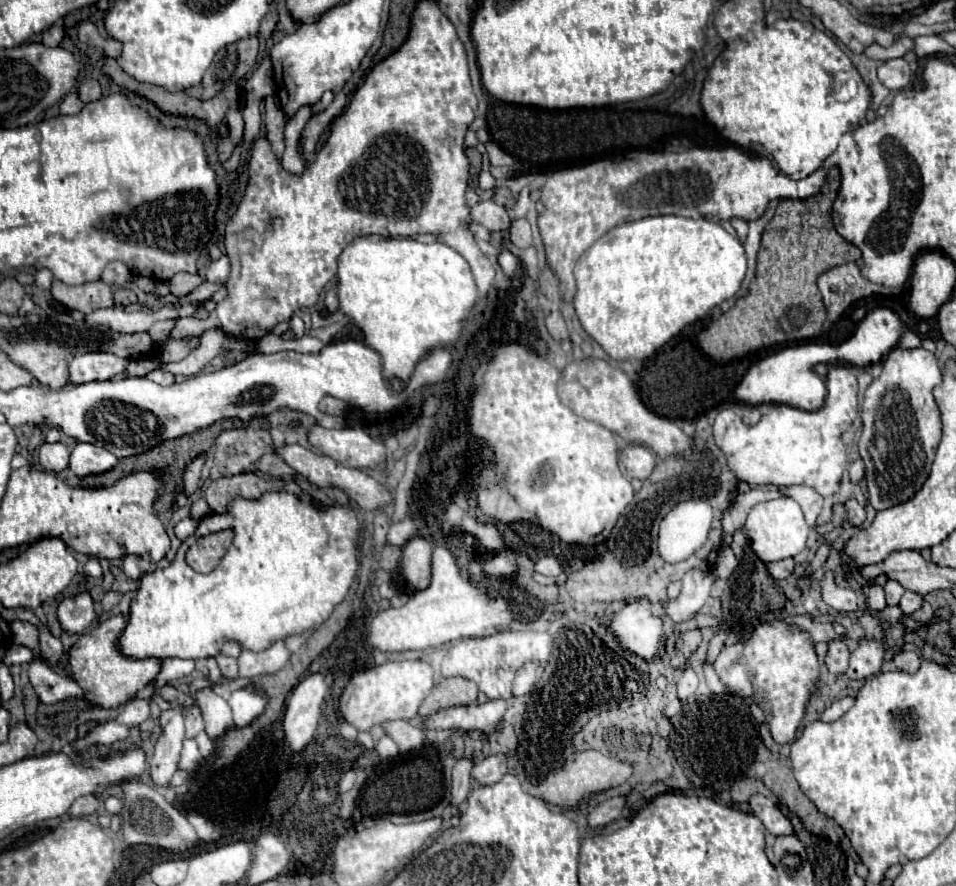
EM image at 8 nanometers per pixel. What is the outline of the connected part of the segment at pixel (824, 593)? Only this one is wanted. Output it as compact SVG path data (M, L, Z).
M823 573L821 577L821 597L823 601L839 613L857 611L857 593L853 589L841 589L835 583L833 573Z

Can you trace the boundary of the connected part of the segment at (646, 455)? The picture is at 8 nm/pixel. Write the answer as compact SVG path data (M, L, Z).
M627 445L621 449L621 463L631 479L645 481L655 467L655 457L647 447Z

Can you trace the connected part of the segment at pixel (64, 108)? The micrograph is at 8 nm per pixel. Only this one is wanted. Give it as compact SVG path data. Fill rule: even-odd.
M69 93L63 101L61 101L61 113L63 115L75 115L83 109L83 103L79 103L77 93Z

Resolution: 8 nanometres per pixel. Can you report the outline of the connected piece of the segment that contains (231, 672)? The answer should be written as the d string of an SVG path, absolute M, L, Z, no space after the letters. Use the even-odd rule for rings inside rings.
M217 655L215 657L217 663L219 663L219 669L221 669L221 675L225 675L227 679L237 679L239 677L239 665L233 657L223 657L223 655Z

